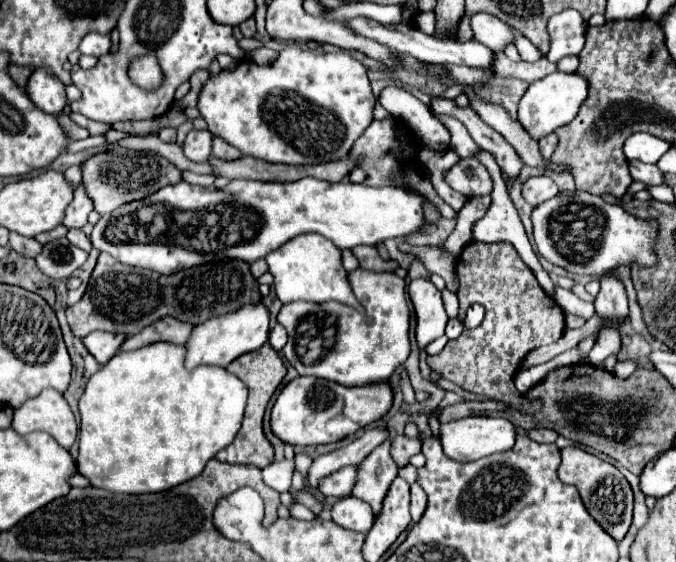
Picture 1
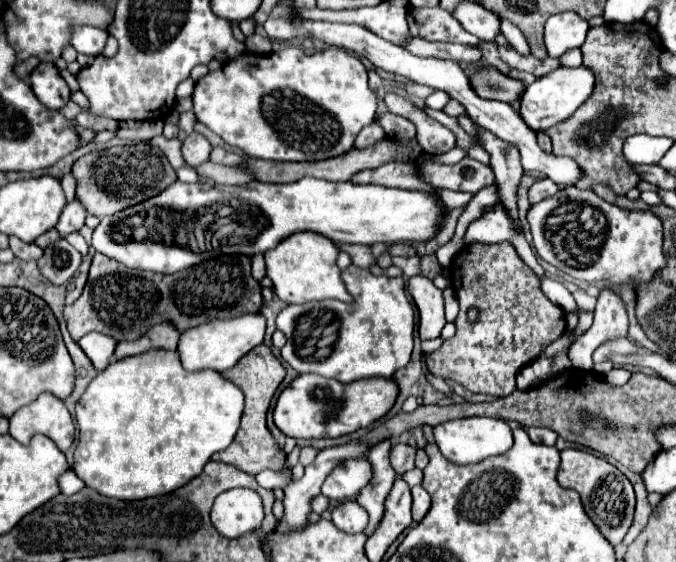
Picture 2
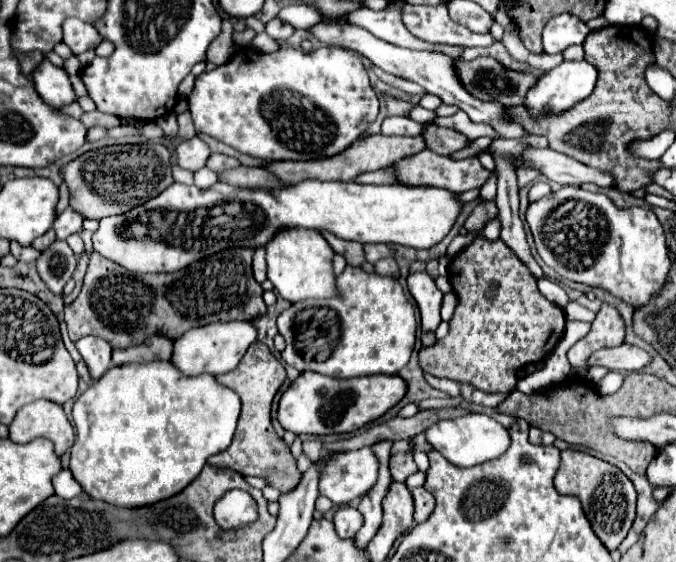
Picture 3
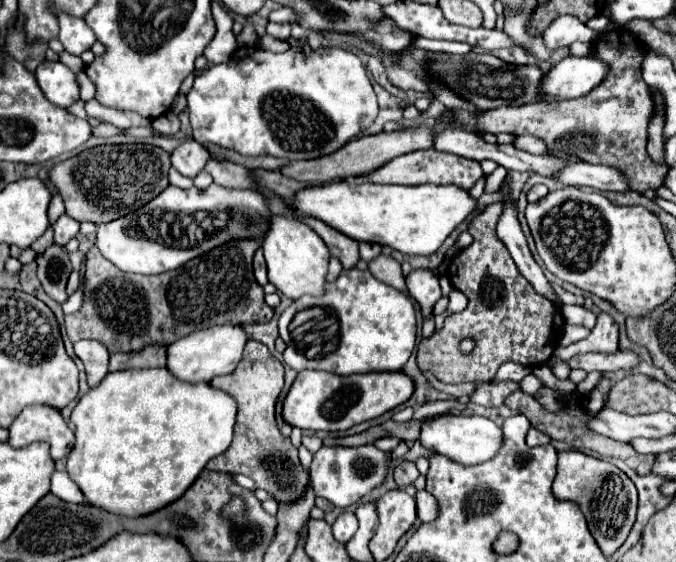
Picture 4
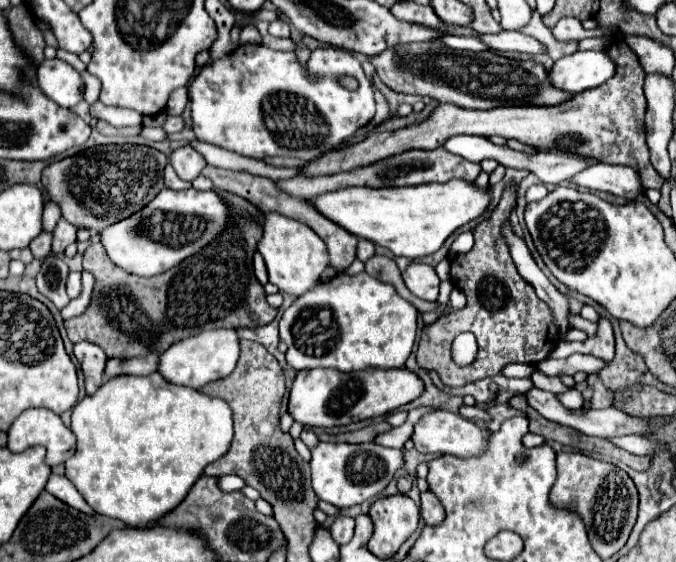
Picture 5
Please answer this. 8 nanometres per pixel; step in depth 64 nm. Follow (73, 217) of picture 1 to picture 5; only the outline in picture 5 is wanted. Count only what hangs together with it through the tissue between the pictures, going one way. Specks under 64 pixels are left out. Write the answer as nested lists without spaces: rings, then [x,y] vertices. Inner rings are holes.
[[[60,220],[58,226],[54,228],[54,240],[52,240],[52,254],[62,254],[64,248],[68,244],[76,242],[76,228],[66,222],[66,220]]]

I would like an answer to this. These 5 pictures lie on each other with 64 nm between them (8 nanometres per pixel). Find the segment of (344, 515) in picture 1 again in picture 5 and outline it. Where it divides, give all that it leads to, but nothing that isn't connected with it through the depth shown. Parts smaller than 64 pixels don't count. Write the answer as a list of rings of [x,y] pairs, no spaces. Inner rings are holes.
[[[344,514],[336,516],[334,524],[330,526],[330,534],[336,544],[340,544],[340,546],[346,544],[348,540],[352,540],[352,534],[354,534],[354,518],[344,516]]]

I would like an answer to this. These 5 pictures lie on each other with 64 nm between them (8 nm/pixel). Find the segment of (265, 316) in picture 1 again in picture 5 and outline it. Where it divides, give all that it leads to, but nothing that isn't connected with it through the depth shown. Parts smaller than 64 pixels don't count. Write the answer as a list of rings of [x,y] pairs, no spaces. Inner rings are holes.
[[[230,328],[230,330],[200,332],[196,336],[190,336],[172,344],[166,352],[162,352],[158,360],[158,374],[176,386],[200,388],[212,380],[220,380],[228,376],[236,368],[238,352],[240,352],[240,346],[238,346],[236,330]]]

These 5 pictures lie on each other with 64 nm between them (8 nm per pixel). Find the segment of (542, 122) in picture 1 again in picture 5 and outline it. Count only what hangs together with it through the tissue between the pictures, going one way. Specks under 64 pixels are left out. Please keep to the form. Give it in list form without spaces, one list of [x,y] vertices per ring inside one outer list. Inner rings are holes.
[[[604,50],[574,52],[554,62],[550,80],[556,88],[578,94],[588,88],[598,88],[616,72],[616,64]]]

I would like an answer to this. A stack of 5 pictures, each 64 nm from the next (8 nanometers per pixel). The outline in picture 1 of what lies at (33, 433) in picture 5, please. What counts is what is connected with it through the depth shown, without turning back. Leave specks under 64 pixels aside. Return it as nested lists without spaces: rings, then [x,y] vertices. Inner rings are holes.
[[[52,388],[40,392],[36,398],[24,402],[12,418],[12,430],[26,436],[30,432],[48,432],[60,442],[62,448],[70,448],[76,440],[78,426],[64,396]]]

